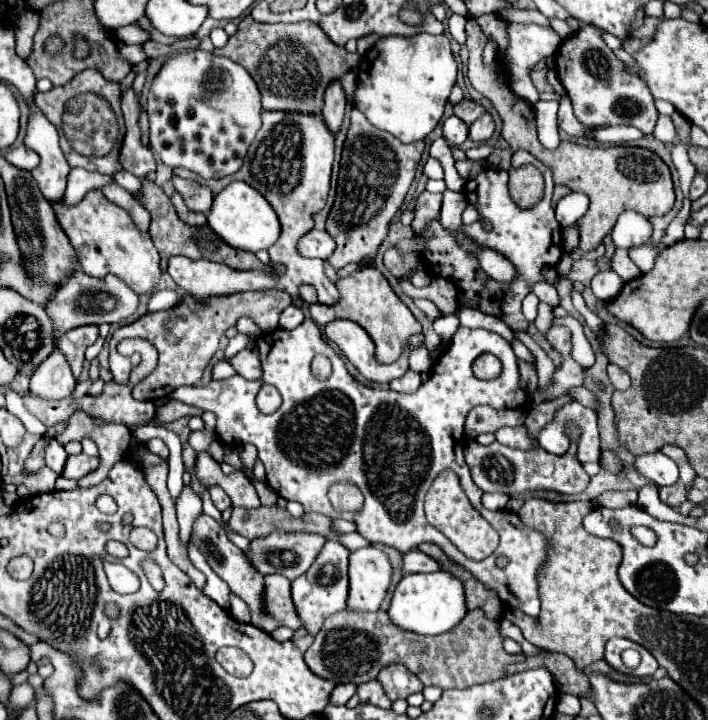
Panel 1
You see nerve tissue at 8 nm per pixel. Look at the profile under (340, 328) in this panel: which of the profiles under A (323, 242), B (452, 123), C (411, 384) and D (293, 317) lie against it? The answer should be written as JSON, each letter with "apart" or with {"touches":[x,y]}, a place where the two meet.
{"A":"apart","B":"apart","C":{"touches":[399,377]},"D":"apart"}

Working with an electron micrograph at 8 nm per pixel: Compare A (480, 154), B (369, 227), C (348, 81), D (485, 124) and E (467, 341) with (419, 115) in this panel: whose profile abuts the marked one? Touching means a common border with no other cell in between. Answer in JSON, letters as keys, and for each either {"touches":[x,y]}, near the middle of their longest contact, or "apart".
{"A":"apart","B":{"touches":[383,129]},"C":{"touches":[356,87]},"D":"apart","E":"apart"}

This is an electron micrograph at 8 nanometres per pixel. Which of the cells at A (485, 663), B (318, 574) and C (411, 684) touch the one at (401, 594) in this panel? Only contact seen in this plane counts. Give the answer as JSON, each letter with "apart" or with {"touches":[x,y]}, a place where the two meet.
{"A":{"touches":[419,633]},"B":"apart","C":"apart"}

